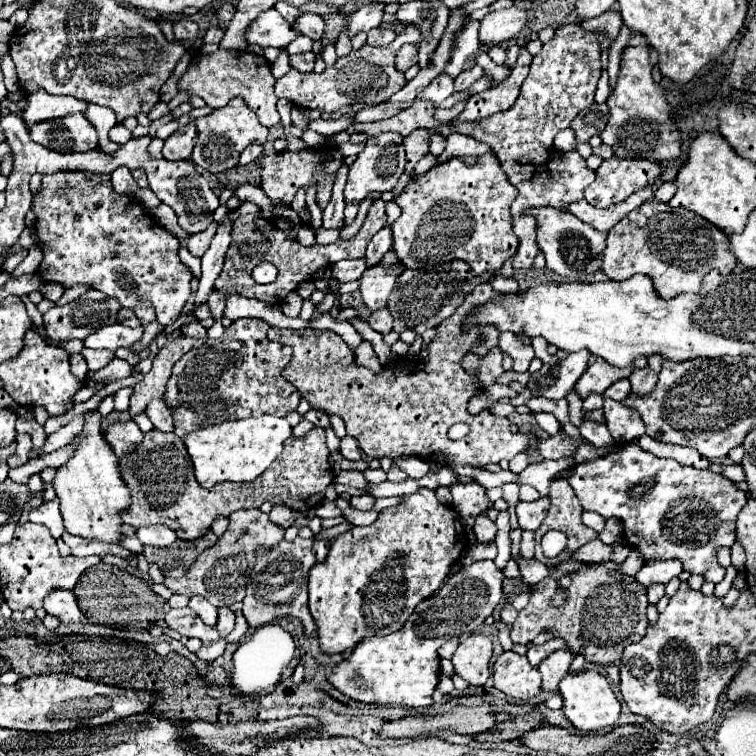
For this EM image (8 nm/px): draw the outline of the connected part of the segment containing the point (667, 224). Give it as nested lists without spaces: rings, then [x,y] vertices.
[[[647,201],[635,211],[631,211],[625,219],[621,219],[607,235],[607,249],[601,253],[601,271],[611,281],[625,281],[635,273],[649,275],[657,295],[663,299],[673,299],[685,291],[697,293],[701,279],[705,273],[717,269],[721,275],[729,275],[737,267],[737,257],[729,251],[729,237],[717,229],[713,223],[705,221],[703,217],[687,211],[687,209],[671,209],[667,203]]]

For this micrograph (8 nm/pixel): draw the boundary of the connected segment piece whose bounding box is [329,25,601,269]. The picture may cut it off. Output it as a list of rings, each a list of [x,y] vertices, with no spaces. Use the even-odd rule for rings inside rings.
[[[563,25],[557,29],[557,35],[549,43],[545,43],[543,49],[533,57],[529,75],[521,87],[521,95],[517,97],[515,105],[503,113],[495,113],[477,121],[441,123],[433,119],[431,101],[417,101],[411,109],[401,111],[393,119],[377,121],[377,123],[358,123],[347,131],[331,136],[329,140],[339,146],[350,140],[353,131],[367,133],[367,135],[397,131],[401,135],[409,135],[415,129],[427,129],[427,131],[437,131],[445,137],[453,133],[461,133],[473,137],[475,141],[486,143],[503,161],[503,171],[519,191],[517,199],[511,205],[513,231],[519,237],[519,249],[513,257],[513,267],[529,269],[533,267],[533,259],[539,251],[535,241],[537,223],[533,217],[525,215],[523,211],[527,207],[539,207],[539,205],[567,209],[571,201],[581,201],[585,187],[595,181],[595,173],[587,167],[585,159],[577,151],[559,153],[552,148],[555,135],[561,129],[567,129],[569,123],[579,115],[579,111],[587,109],[593,103],[599,75],[601,75],[601,61],[599,61],[597,37],[591,31],[585,31],[581,25]]]

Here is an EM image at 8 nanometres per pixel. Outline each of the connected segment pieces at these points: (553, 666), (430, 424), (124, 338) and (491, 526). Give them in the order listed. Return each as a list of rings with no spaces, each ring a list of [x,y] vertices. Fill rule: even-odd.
[[[559,649],[559,651],[551,653],[551,657],[547,657],[539,665],[539,673],[543,677],[543,691],[553,691],[553,693],[557,691],[561,677],[565,677],[565,673],[569,673],[571,661],[573,661],[573,657],[565,649]]]
[[[489,283],[479,285],[465,299],[465,303],[449,319],[445,319],[437,327],[437,335],[429,343],[429,359],[421,359],[415,365],[411,365],[405,359],[395,359],[393,365],[385,367],[381,375],[375,375],[373,371],[369,371],[369,369],[365,369],[361,365],[355,365],[353,351],[333,331],[321,331],[319,335],[315,335],[315,329],[295,331],[295,329],[271,327],[269,329],[269,339],[293,347],[293,359],[285,367],[285,379],[297,387],[301,397],[305,401],[309,401],[311,409],[323,411],[327,415],[339,415],[345,421],[347,435],[355,437],[359,441],[359,445],[361,445],[361,451],[365,451],[365,455],[369,455],[369,457],[397,459],[399,455],[415,455],[415,457],[419,457],[419,459],[423,459],[427,463],[443,463],[443,465],[463,463],[463,465],[471,465],[471,467],[483,467],[487,463],[499,463],[501,459],[509,461],[521,451],[537,451],[545,459],[561,459],[561,457],[575,455],[577,447],[583,443],[583,437],[569,437],[565,431],[559,431],[555,437],[549,437],[549,439],[537,439],[533,433],[517,433],[515,435],[515,433],[511,433],[509,421],[505,417],[495,417],[489,411],[483,411],[479,415],[469,415],[467,401],[473,395],[479,395],[483,391],[483,387],[475,377],[465,373],[465,369],[461,367],[461,359],[467,353],[485,355],[491,347],[495,347],[499,343],[499,331],[493,329],[491,325],[487,325],[487,327],[471,327],[467,333],[463,333],[461,325],[463,325],[463,317],[471,309],[475,309],[475,307],[479,307],[485,301],[495,299],[495,297],[497,297],[497,293],[493,291],[493,287]],[[461,421],[471,427],[471,433],[467,437],[459,439],[459,441],[451,441],[447,437],[447,431],[449,431],[451,425],[461,423]]]
[[[121,323],[107,325],[105,329],[99,329],[97,333],[91,333],[89,337],[83,339],[83,345],[89,349],[119,349],[119,347],[131,347],[133,343],[141,341],[143,337],[143,327],[131,329]]]
[[[485,513],[477,517],[475,521],[475,527],[473,527],[473,533],[475,533],[475,539],[477,543],[489,543],[495,539],[495,533],[497,533],[497,525],[495,521],[491,521]]]

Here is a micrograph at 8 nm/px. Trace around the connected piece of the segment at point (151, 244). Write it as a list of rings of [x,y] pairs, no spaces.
[[[63,171],[55,175],[43,175],[43,189],[35,197],[33,211],[37,215],[35,231],[43,261],[37,273],[45,281],[55,281],[63,287],[89,285],[109,297],[119,299],[123,307],[135,307],[139,301],[153,303],[157,321],[161,325],[173,325],[191,295],[191,271],[179,261],[179,241],[173,233],[157,227],[153,217],[143,211],[141,205],[133,203],[125,195],[117,195],[111,187],[109,175],[89,175],[79,171]]]

